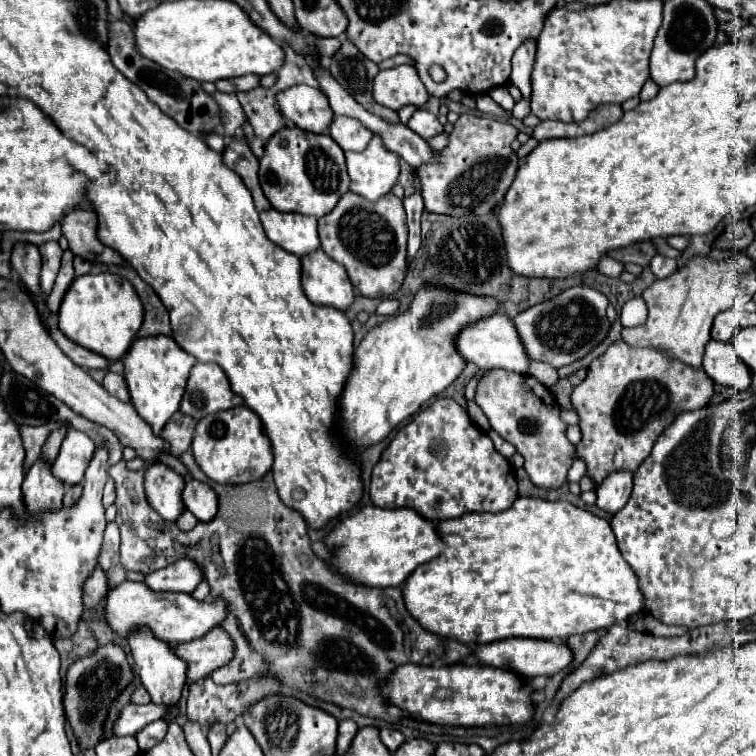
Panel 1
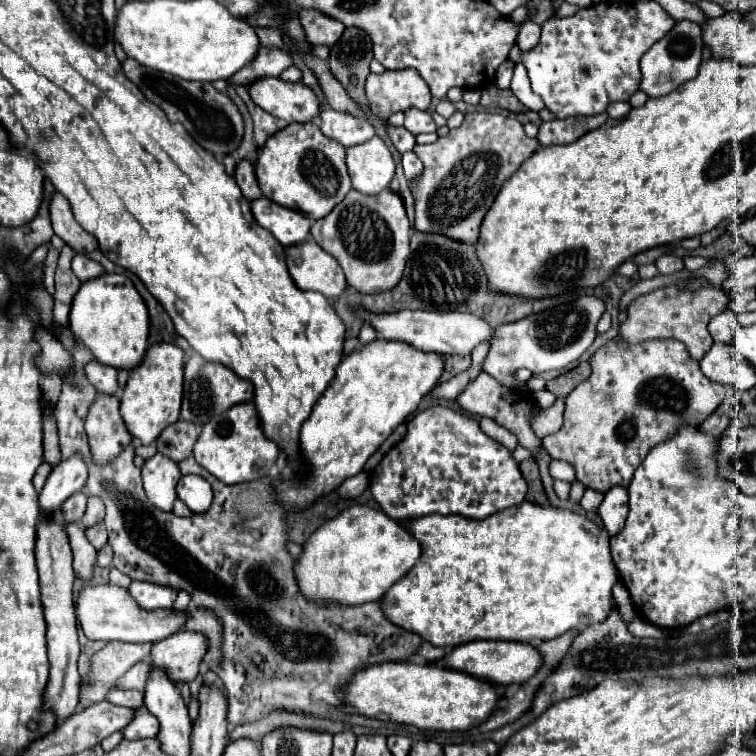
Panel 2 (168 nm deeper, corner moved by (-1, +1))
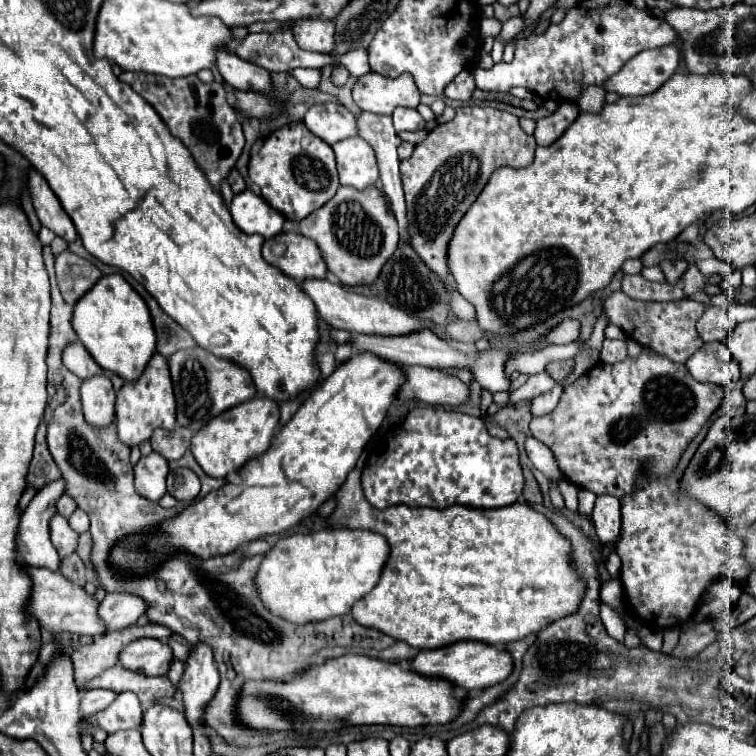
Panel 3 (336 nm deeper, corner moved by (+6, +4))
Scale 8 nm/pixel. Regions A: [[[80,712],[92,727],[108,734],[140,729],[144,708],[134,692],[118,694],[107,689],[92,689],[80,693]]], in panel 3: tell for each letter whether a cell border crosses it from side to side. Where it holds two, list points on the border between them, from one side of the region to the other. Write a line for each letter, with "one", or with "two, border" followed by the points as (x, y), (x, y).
A: two, border (117, 694), (104, 708), (91, 712), (86, 717)

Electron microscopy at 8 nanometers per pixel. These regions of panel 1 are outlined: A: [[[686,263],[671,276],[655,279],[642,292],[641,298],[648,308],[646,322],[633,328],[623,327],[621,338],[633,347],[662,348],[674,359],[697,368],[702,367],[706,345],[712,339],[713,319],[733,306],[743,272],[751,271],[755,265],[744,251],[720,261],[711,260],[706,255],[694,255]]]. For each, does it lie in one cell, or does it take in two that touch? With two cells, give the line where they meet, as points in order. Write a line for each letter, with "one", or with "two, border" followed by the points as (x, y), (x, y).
A: one

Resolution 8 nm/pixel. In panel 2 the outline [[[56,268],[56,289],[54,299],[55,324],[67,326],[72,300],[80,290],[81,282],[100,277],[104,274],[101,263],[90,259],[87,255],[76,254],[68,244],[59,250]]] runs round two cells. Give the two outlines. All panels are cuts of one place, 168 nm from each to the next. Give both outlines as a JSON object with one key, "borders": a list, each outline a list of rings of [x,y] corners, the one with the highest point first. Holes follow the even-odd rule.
{"borders":[[[[68,244],[64,245],[62,250],[59,250],[59,260],[56,268],[56,289],[53,296],[54,299],[54,320],[55,324],[67,326],[69,323],[69,314],[72,300],[76,296],[76,292],[80,290],[81,281],[74,276],[71,269],[72,258],[76,252]]],[[[76,254],[71,261],[71,269],[74,276],[81,282],[100,277],[104,274],[101,263],[90,259],[87,255]]]]}

